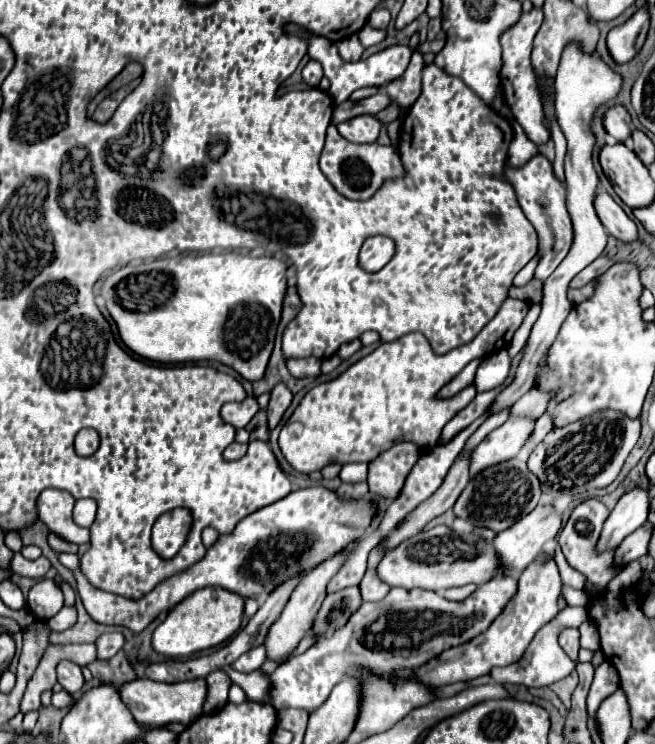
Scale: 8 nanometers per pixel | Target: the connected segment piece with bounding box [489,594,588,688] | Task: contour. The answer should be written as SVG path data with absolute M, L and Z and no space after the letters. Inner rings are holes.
M563 594L559 598L559 608L565 608L560 611L555 620L551 620L547 626L543 626L531 640L529 648L525 650L525 654L521 656L521 660L509 664L509 666L503 666L503 668L491 668L489 676L499 682L499 684L523 684L527 688L543 688L543 686L551 686L553 682L565 678L567 674L573 672L575 664L571 662L571 658L565 654L565 650L559 646L557 642L557 634L561 628L574 627L574 623L577 626L581 624L583 618L587 618L587 609L583 607L571 607L567 606Z

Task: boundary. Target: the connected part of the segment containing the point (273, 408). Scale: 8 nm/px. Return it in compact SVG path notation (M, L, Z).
M279 384L279 386L273 388L273 392L271 392L271 400L269 400L269 406L267 406L269 430L273 430L273 428L281 422L285 410L287 410L289 404L291 404L291 398L293 398L293 396L291 396L291 392L289 392L287 386Z

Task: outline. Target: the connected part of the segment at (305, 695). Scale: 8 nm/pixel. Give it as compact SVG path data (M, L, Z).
M495 576L477 586L463 602L449 602L437 592L421 588L391 588L383 600L363 602L343 628L317 640L307 652L281 664L271 674L273 706L275 710L305 708L311 714L329 698L333 686L349 678L355 670L413 670L439 656L443 650L465 644L485 632L515 592L515 576Z

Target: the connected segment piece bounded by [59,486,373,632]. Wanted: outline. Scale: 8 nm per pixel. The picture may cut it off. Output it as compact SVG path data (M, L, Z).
M309 486L289 496L253 512L237 524L233 534L219 536L219 540L207 550L205 558L191 566L189 570L161 582L153 592L145 594L141 600L119 598L117 594L101 592L93 588L87 578L79 572L79 558L75 554L59 554L59 562L71 568L77 576L77 590L81 594L83 606L95 622L109 626L127 626L133 632L141 632L159 612L169 610L173 604L181 602L185 596L207 588L221 586L243 598L261 592L271 592L283 580L293 574L307 572L315 564L341 552L351 542L359 540L373 518L373 504L363 498L357 502L343 502L335 492L323 486Z

